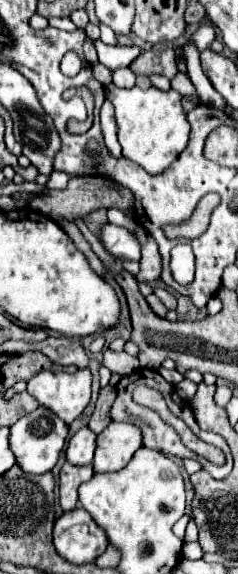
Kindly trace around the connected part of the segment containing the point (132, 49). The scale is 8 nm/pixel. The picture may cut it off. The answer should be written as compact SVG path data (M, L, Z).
M100 39L98 41L92 41L96 51L98 51L98 61L102 65L106 65L108 69L118 69L118 67L128 67L140 53L142 49L136 47L136 45L130 45L130 47L122 47L122 45L106 45L102 43Z

